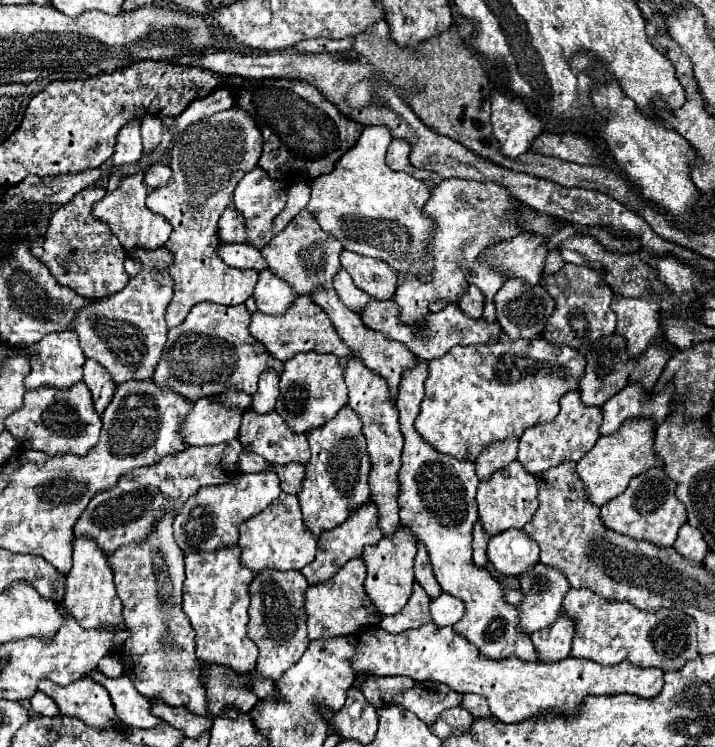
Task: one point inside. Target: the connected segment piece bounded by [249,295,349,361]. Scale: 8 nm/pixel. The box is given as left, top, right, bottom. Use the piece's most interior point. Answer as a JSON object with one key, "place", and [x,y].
{"place":[304,327]}

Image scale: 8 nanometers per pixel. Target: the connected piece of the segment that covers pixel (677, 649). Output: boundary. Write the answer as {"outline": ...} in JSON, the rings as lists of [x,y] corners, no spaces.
{"outline":[[[571,589],[563,599],[563,611],[575,623],[573,647],[569,657],[583,657],[601,665],[631,661],[637,667],[659,667],[663,671],[677,671],[687,661],[699,655],[695,621],[677,609],[643,613],[631,603],[613,603],[601,599],[589,589]]]}

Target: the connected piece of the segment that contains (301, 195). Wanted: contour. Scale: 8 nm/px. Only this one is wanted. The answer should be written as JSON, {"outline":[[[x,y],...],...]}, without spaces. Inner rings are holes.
{"outline":[[[295,183],[291,189],[289,189],[289,201],[285,205],[285,209],[275,217],[273,221],[273,235],[279,235],[287,223],[301,211],[305,209],[305,205],[309,203],[309,193],[311,191],[305,191],[305,187],[301,187],[301,183]]]}

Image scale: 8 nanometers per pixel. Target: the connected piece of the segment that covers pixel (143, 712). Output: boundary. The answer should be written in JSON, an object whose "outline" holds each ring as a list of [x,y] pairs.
{"outline":[[[99,671],[89,673],[95,681],[101,681],[103,687],[109,691],[113,707],[117,717],[121,717],[125,723],[133,725],[133,727],[157,727],[159,723],[163,723],[163,719],[159,719],[157,715],[151,713],[151,703],[133,687],[133,683],[129,683],[129,677],[121,675],[117,679],[105,677]]]}

